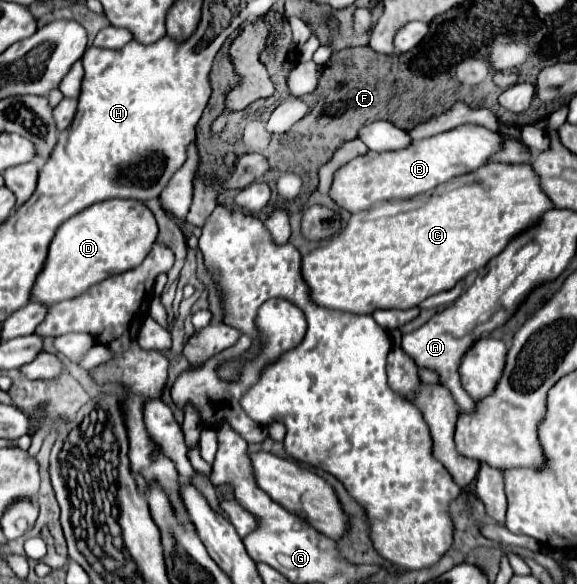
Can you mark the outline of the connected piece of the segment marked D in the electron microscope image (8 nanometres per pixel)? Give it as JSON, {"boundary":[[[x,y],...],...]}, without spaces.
{"boundary":[[[105,200],[75,214],[59,226],[47,254],[47,262],[35,282],[33,298],[55,304],[75,298],[119,272],[139,266],[153,248],[159,228],[153,212],[141,200]]]}

